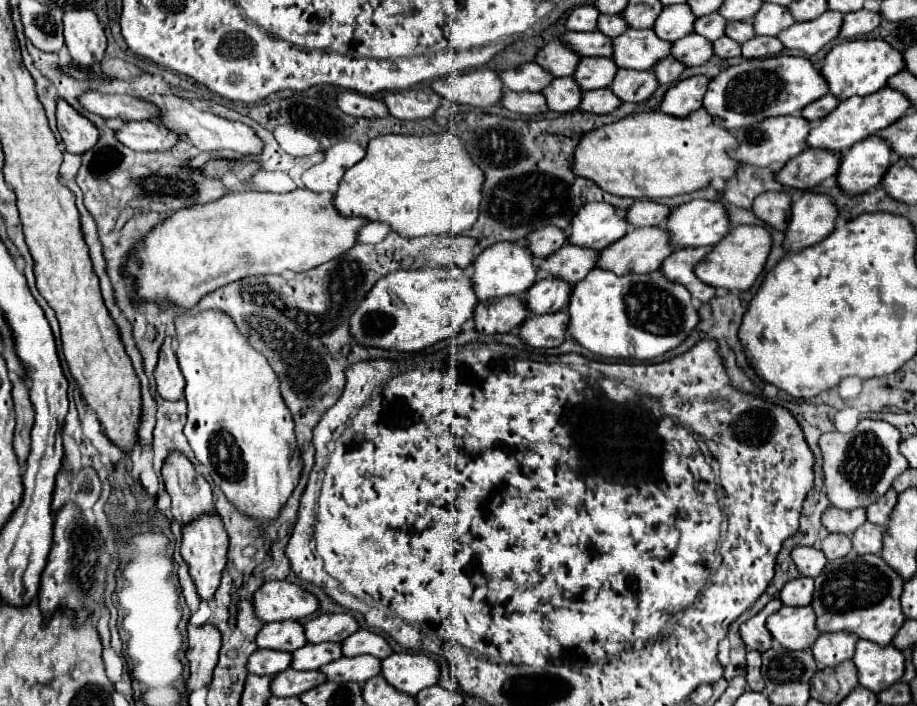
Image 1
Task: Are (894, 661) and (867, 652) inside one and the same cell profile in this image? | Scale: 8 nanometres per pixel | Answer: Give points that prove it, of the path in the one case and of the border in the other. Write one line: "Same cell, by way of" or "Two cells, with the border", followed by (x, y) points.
Same cell, by way of (881, 658)

